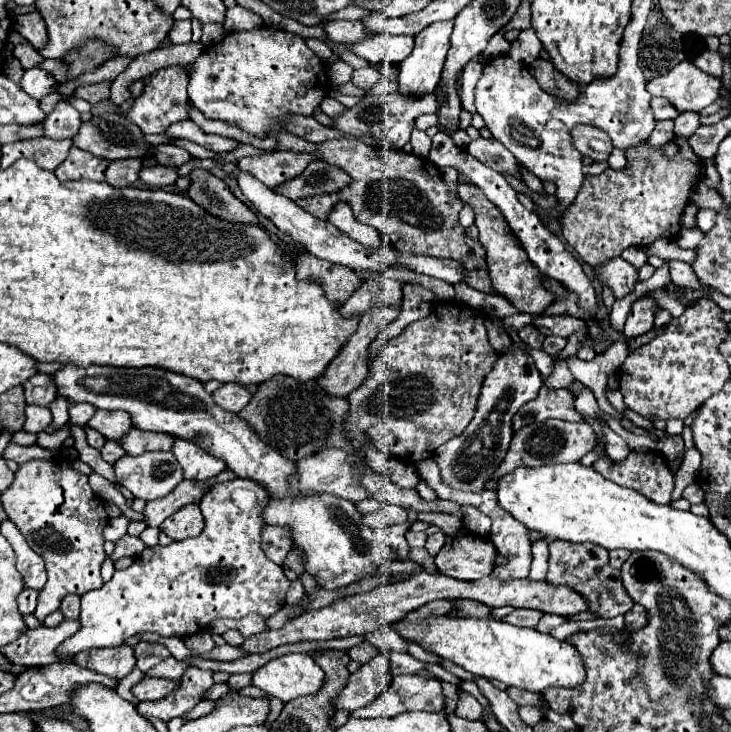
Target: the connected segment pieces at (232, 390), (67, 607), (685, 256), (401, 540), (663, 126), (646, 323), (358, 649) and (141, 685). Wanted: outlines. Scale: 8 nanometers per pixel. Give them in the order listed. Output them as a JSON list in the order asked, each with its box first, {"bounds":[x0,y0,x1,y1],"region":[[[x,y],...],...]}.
[{"bounds":[212,384,250,412],"region":[[[224,384],[222,388],[218,388],[212,394],[214,402],[218,406],[222,406],[228,412],[240,412],[248,402],[250,402],[250,392],[244,386],[236,386],[236,384]]]},{"bounds":[60,594,80,618],"region":[[[76,594],[64,596],[64,600],[60,604],[60,610],[64,612],[66,618],[78,618],[78,614],[80,614],[80,596],[76,596]]]},{"bounds":[646,240,694,262],"region":[[[656,240],[652,246],[646,248],[648,256],[658,256],[662,260],[682,260],[682,262],[694,262],[694,250],[682,250],[676,246],[674,240]]]},{"bounds":[389,510,417,561],"region":[[[407,510],[407,513],[408,520],[404,524],[391,526],[389,531],[389,541],[391,545],[396,548],[398,559],[402,561],[410,560],[410,551],[405,534],[409,526],[417,520],[416,512]]]},{"bounds":[648,120,674,148],"region":[[[666,120],[666,122],[658,122],[656,128],[654,128],[654,132],[652,132],[650,138],[648,138],[650,148],[660,148],[660,146],[664,146],[666,142],[674,140],[672,126],[674,126],[674,122],[670,122],[670,120]]]},{"bounds":[624,298,658,338],"region":[[[638,298],[632,304],[632,310],[630,310],[628,320],[624,324],[624,336],[636,338],[636,336],[650,332],[652,330],[652,318],[654,318],[656,310],[658,310],[658,306],[654,304],[654,300]]]},{"bounds":[348,644,378,664],"region":[[[358,644],[358,646],[352,646],[352,648],[348,650],[348,654],[350,654],[352,660],[356,660],[356,662],[360,662],[360,664],[366,664],[372,656],[378,654],[378,650],[376,650],[374,646],[370,646],[370,644]]]},{"bounds":[132,678,180,700],"region":[[[142,678],[134,688],[132,694],[138,700],[160,700],[172,694],[180,686],[180,680],[170,680],[170,678]]]}]

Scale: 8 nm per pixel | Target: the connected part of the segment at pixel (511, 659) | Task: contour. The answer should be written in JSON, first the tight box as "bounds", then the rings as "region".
{"bounds":[384,616,584,692],"region":[[[430,616],[420,622],[394,620],[384,622],[384,626],[392,626],[402,638],[420,644],[426,652],[450,660],[476,676],[500,680],[508,688],[516,686],[530,692],[544,692],[550,686],[572,688],[584,680],[584,668],[576,648],[534,628],[516,628],[504,620],[472,616]]]}

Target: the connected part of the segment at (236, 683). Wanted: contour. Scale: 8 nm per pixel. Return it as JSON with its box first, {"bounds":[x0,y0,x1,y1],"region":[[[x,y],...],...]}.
{"bounds":[228,674,252,690],"region":[[[232,674],[230,680],[228,680],[228,686],[232,690],[240,690],[240,688],[246,688],[252,684],[252,674]]]}

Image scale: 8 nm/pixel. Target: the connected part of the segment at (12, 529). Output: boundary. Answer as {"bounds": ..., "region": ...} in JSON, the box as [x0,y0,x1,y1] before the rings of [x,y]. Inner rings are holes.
{"bounds":[2,520,46,592],"region":[[[12,520],[2,522],[2,534],[6,536],[6,540],[10,542],[10,546],[14,548],[14,552],[18,556],[16,568],[18,568],[20,576],[24,578],[24,586],[40,592],[46,584],[46,568],[44,568],[42,556],[30,550],[28,542],[20,534],[20,530],[12,524]]]}

